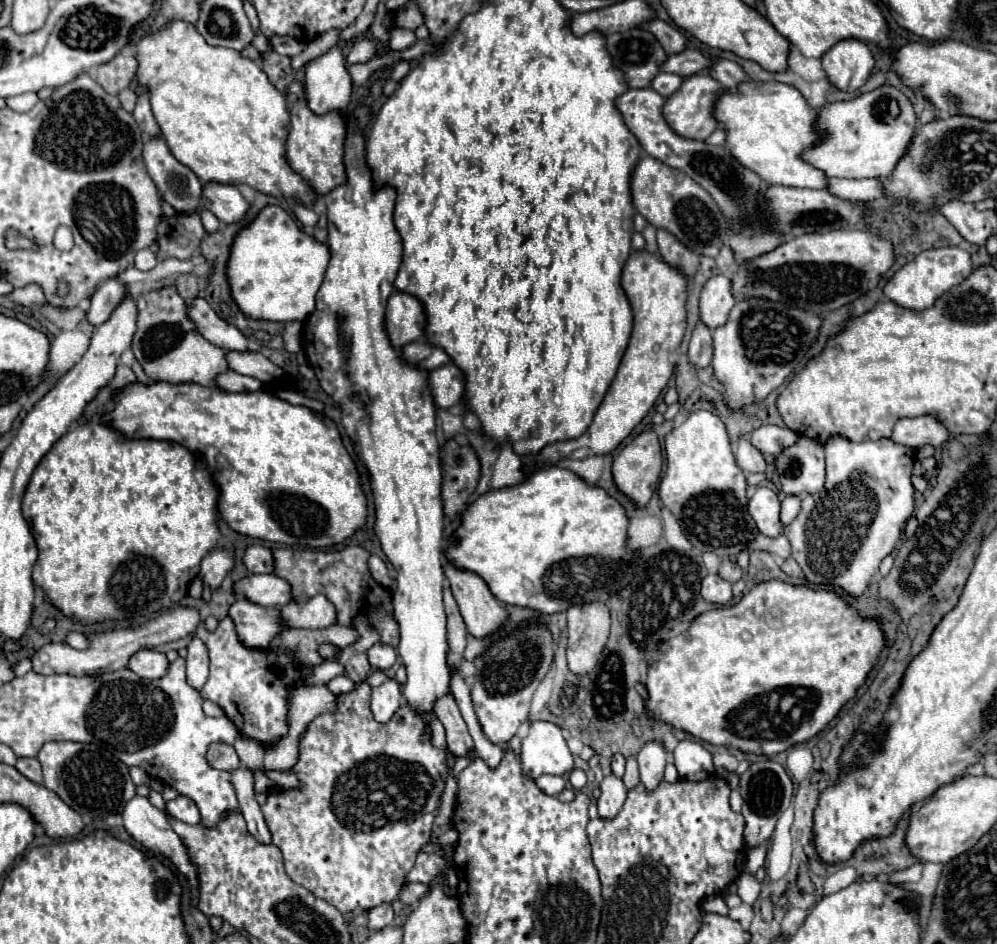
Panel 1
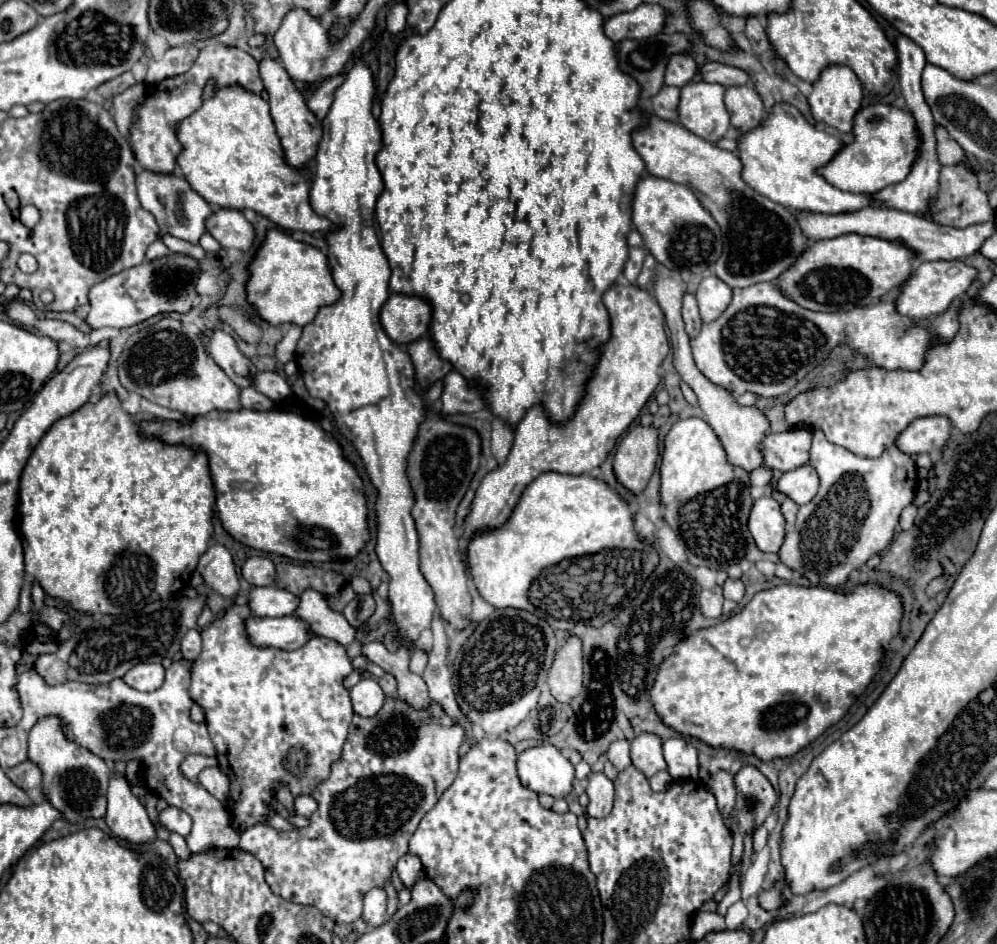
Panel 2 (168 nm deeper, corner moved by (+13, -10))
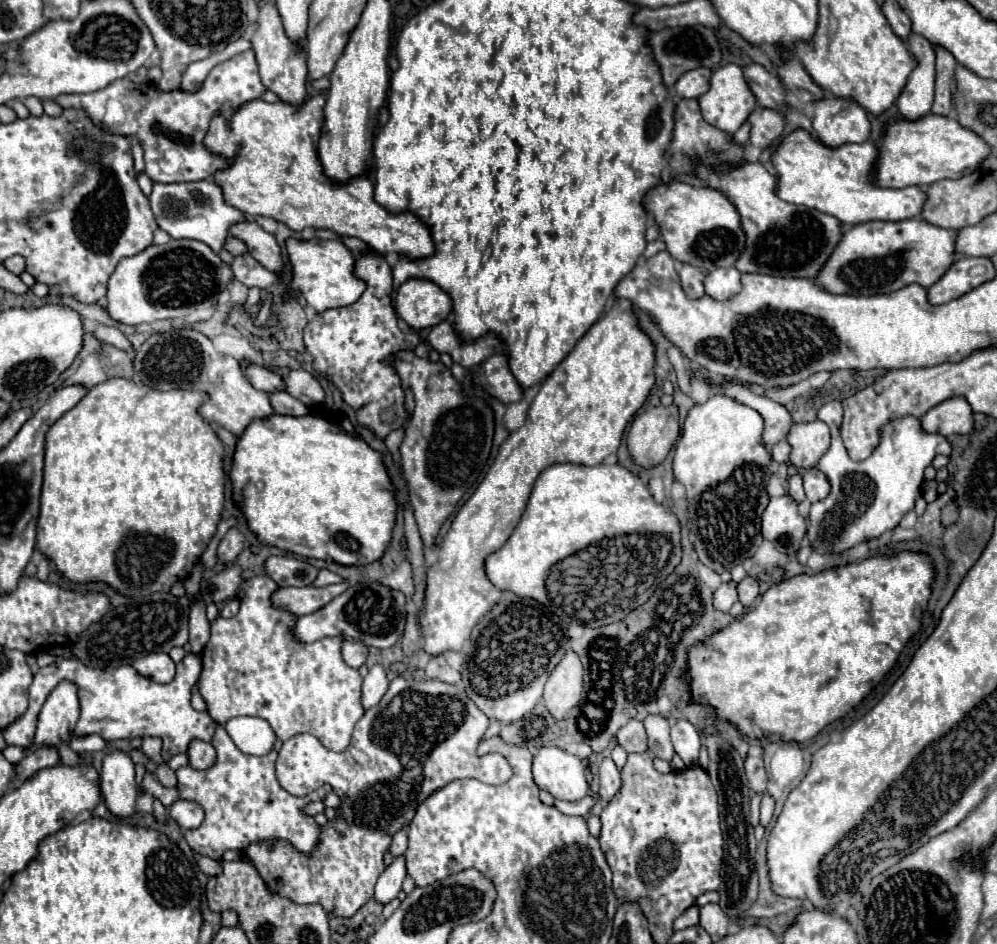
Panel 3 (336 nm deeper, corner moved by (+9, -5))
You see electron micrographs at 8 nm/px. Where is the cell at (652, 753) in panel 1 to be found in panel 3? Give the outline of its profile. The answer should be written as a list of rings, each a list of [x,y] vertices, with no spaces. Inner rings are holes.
[[[648,716],[644,720],[644,728],[648,734],[648,752],[670,762],[674,756],[674,748],[670,742],[670,722],[662,716]]]

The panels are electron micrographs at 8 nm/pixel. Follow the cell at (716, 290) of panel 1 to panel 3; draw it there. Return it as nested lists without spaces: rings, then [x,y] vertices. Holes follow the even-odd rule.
[[[716,268],[708,272],[704,280],[704,288],[706,288],[706,294],[714,300],[720,300],[720,302],[730,300],[742,288],[740,272],[736,272],[736,268]]]

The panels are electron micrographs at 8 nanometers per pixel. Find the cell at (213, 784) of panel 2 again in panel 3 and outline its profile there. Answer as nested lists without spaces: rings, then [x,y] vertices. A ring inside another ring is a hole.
[[[194,740],[194,742],[190,742],[188,758],[190,758],[190,766],[194,770],[208,770],[216,764],[216,750],[208,742]]]

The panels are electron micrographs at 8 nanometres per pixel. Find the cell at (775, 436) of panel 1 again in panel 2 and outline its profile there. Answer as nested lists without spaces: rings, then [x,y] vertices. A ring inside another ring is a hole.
[[[790,429],[784,433],[768,433],[764,447],[764,465],[778,469],[782,473],[798,469],[808,463],[810,457],[812,431],[810,429]]]

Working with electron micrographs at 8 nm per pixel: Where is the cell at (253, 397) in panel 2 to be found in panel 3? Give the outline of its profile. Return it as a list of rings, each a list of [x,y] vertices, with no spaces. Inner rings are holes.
[[[280,390],[280,392],[272,392],[272,394],[268,394],[268,398],[270,398],[270,404],[272,404],[274,412],[278,412],[278,414],[304,416],[304,414],[310,412],[306,404],[300,404],[300,400],[292,398],[292,396],[290,396],[288,392],[284,392],[284,390]]]

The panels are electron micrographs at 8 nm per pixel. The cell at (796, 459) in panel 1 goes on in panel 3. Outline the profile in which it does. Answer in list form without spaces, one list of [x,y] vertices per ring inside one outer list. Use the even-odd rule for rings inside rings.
[[[810,468],[804,472],[802,478],[804,478],[804,492],[810,502],[816,502],[816,500],[822,500],[824,496],[828,496],[828,480],[820,470]]]

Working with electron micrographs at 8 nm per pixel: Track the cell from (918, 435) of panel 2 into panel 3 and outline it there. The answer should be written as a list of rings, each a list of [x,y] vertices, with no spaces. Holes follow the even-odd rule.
[[[950,398],[930,408],[922,418],[922,430],[926,434],[968,434],[972,430],[972,410],[964,398]]]

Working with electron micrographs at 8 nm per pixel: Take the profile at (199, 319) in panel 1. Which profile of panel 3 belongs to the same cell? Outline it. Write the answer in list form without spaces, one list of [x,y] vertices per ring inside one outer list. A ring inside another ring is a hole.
[[[242,364],[242,370],[244,370],[244,376],[248,378],[248,382],[262,392],[284,390],[282,374],[278,374],[278,372],[272,372],[264,366],[258,366],[258,364]]]

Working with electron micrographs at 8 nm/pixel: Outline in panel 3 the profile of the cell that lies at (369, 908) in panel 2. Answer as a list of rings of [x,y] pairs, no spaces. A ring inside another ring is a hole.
[[[404,856],[394,858],[392,864],[380,874],[376,888],[374,888],[374,900],[380,904],[388,904],[394,900],[402,888],[402,880],[406,876],[406,866],[404,866]]]

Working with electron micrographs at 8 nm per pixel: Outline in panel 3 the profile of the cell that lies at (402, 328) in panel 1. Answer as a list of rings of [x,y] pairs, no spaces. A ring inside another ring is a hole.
[[[410,278],[396,292],[396,316],[414,330],[428,330],[452,312],[450,296],[430,280]]]

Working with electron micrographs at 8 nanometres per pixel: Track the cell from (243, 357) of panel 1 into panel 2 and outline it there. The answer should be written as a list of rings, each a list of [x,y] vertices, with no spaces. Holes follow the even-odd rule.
[[[256,373],[254,375],[254,389],[264,393],[266,397],[274,401],[288,399],[292,395],[292,387],[286,379],[282,379],[278,373]]]

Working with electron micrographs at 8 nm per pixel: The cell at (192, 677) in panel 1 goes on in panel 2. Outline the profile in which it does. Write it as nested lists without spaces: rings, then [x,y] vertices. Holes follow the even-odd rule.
[[[190,629],[182,641],[182,655],[184,659],[188,661],[194,661],[198,655],[200,655],[200,649],[202,649],[202,637],[200,637],[200,631],[198,629]]]

